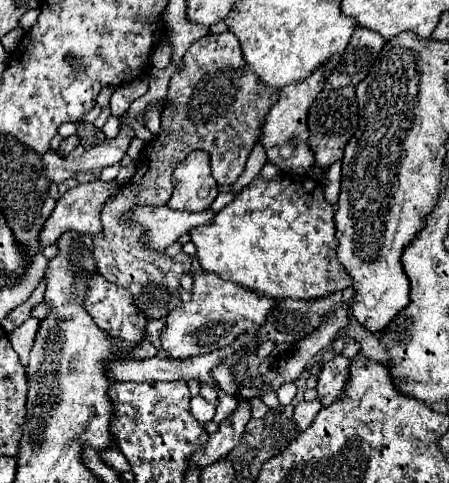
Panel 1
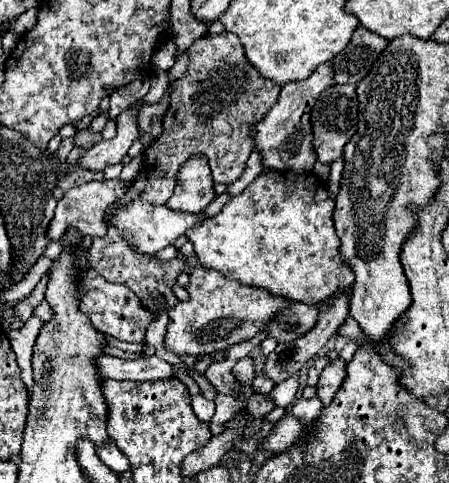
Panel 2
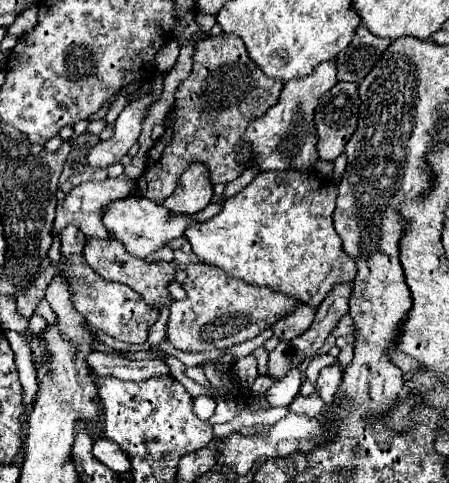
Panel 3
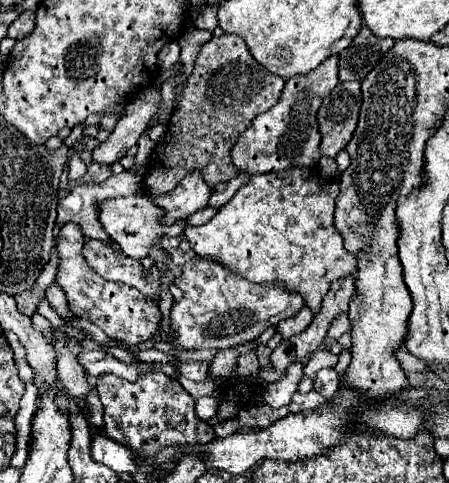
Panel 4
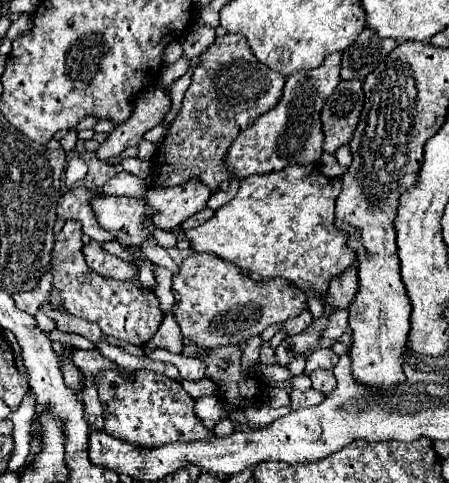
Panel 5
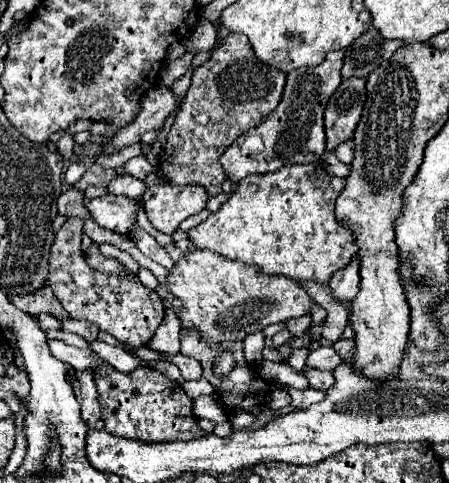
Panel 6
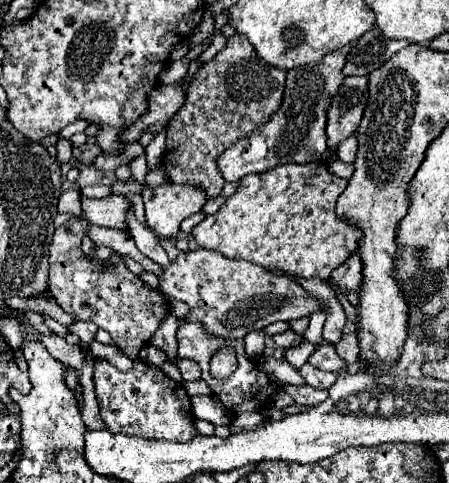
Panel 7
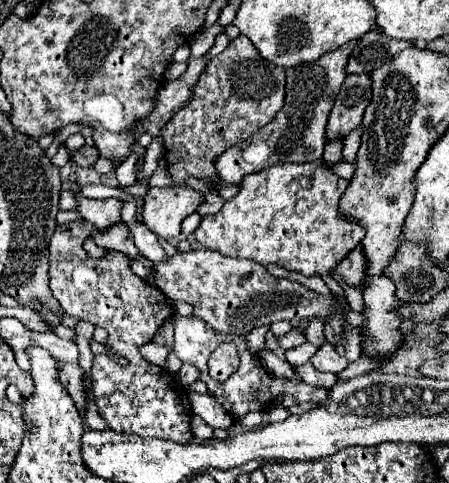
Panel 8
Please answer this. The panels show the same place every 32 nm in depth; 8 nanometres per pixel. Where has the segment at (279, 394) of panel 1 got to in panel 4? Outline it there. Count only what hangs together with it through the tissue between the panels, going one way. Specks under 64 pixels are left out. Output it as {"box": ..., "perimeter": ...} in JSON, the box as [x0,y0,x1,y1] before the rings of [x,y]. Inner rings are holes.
{"box":[262,372,304,408],"perimeter":[[[286,372],[286,378],[282,378],[280,382],[268,384],[262,398],[268,406],[272,408],[280,408],[280,406],[288,406],[292,394],[298,388],[298,380],[304,376],[304,372]]]}

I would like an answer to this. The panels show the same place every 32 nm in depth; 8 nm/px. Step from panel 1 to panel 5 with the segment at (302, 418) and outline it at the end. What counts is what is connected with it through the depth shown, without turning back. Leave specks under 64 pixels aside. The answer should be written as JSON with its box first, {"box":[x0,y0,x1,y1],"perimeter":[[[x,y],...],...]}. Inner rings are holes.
{"box":[292,388,324,410],"perimeter":[[[314,388],[306,390],[306,392],[300,392],[300,390],[292,390],[292,408],[298,410],[298,408],[310,408],[310,406],[316,406],[324,400],[324,394],[322,392],[316,392]]]}

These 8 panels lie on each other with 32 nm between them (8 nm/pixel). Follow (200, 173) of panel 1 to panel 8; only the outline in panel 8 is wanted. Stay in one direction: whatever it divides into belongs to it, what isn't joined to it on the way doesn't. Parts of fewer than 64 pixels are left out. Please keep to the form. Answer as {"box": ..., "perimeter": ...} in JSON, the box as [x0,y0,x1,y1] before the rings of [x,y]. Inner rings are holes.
{"box":[144,188,204,240],"perimeter":[[[150,188],[144,202],[144,226],[156,236],[170,240],[180,236],[182,220],[196,212],[204,196],[192,188]]]}

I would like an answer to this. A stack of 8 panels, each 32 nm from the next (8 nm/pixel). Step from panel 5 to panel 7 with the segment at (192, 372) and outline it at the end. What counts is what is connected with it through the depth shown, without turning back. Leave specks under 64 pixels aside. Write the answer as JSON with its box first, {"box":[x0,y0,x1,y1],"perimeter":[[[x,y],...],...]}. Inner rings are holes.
{"box":[178,358,200,382],"perimeter":[[[178,358],[178,368],[180,368],[180,374],[182,374],[184,382],[192,382],[192,380],[200,378],[200,368],[196,368],[196,364],[192,364],[190,360],[180,360]]]}

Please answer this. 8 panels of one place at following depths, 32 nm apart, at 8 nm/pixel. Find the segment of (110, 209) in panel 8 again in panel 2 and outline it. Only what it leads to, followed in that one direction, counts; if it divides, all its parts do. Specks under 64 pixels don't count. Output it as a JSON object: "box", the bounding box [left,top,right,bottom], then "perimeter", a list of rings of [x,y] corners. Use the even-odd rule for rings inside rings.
{"box":[108,200,204,254],"perimeter":[[[132,200],[128,204],[122,204],[122,208],[116,208],[114,214],[110,216],[108,224],[118,228],[120,234],[128,240],[128,244],[132,244],[132,248],[136,248],[136,252],[140,254],[154,254],[166,246],[170,246],[176,238],[180,238],[188,228],[202,224],[204,216],[196,214],[196,216],[188,216],[186,212],[172,212],[166,206],[156,206],[144,200]]]}

